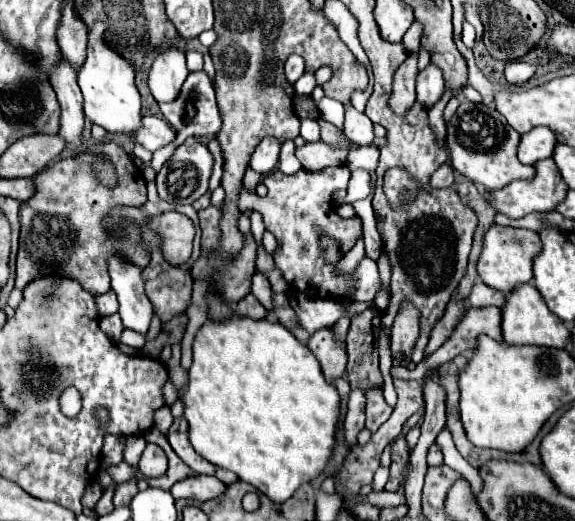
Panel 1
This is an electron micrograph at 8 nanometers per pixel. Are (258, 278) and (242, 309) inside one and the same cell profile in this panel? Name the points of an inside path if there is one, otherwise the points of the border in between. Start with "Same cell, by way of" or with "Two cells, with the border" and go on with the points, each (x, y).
Two cells, with the border (251, 293), (254, 294), (254, 296), (262, 303), (262, 306), (264, 306), (264, 308), (266, 308), (266, 310), (269, 310), (271, 313)

